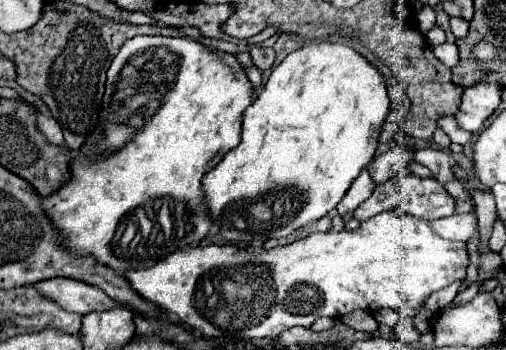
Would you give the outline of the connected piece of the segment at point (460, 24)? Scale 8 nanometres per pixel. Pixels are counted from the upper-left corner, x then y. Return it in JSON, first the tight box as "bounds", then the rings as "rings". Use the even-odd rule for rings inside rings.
{"bounds":[450,18,469,39],"rings":[[[450,18],[450,30],[457,37],[457,39],[463,38],[468,34],[469,23],[462,18]]]}

